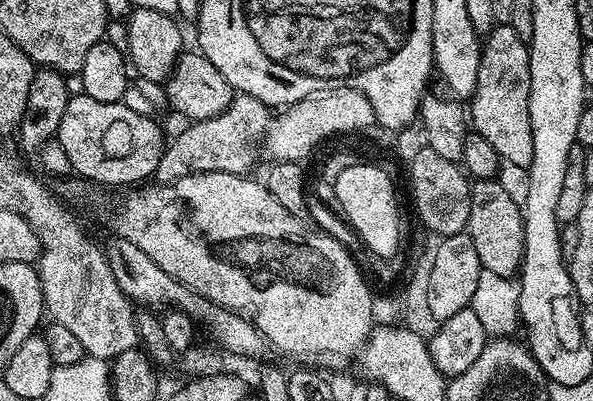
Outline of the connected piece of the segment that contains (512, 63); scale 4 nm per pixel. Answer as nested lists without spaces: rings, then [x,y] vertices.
[[[509,24],[495,25],[481,43],[479,78],[468,102],[473,133],[484,136],[499,156],[529,156],[532,152],[532,120],[528,116],[530,95],[530,47]]]

